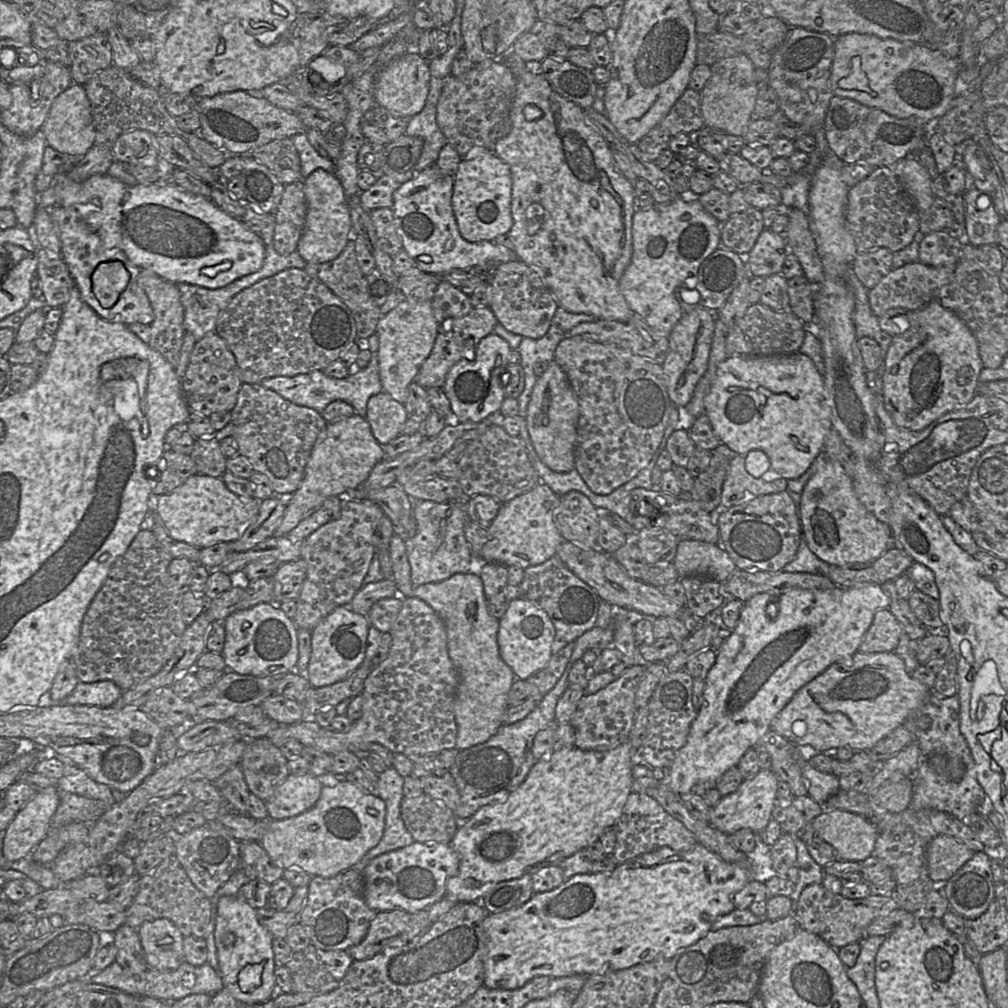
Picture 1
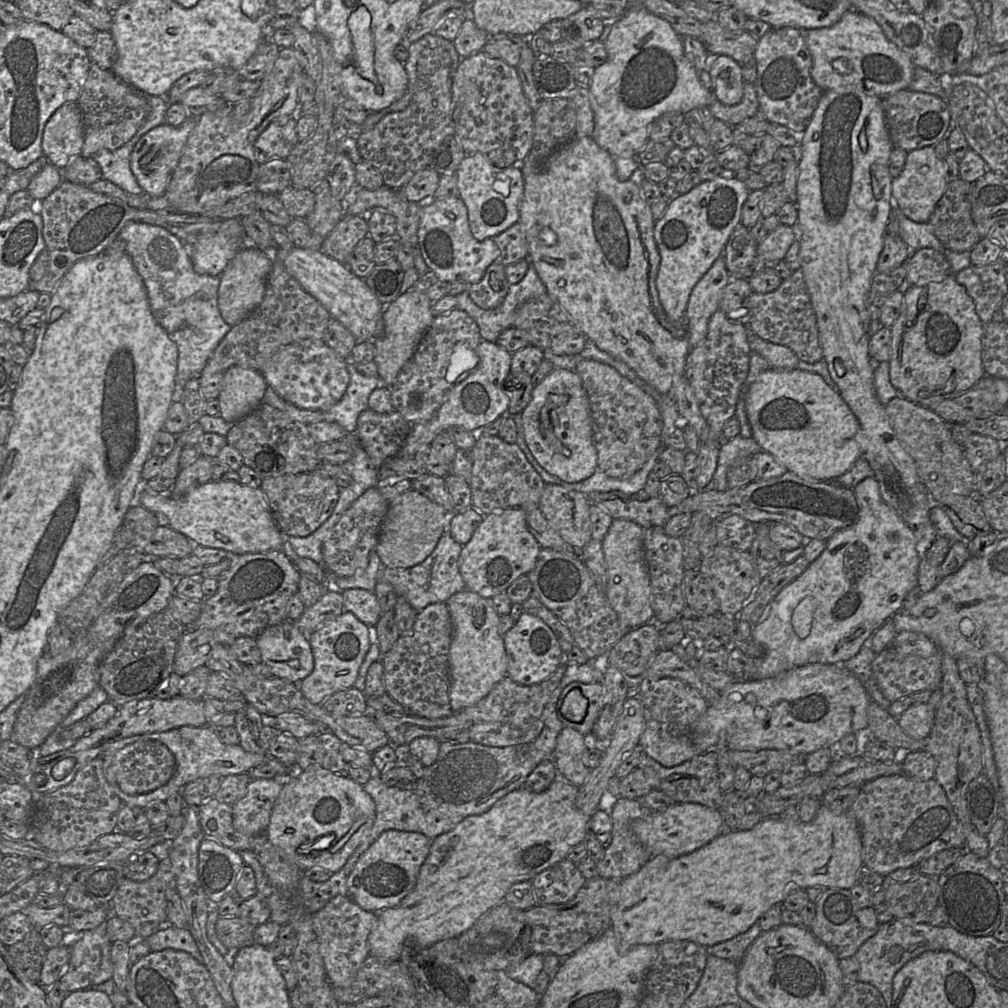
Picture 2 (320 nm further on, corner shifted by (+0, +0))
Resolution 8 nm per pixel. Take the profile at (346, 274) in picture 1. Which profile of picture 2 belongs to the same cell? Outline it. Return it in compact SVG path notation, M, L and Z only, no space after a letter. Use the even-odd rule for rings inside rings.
M344 215L332 232L324 238L319 251L343 265L348 265L350 255L366 236L368 236L366 219L358 215Z

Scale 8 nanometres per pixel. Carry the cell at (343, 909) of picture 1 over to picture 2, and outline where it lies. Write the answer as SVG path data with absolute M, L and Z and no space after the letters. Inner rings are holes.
M337 895L311 915L319 952L331 985L341 987L350 985L370 955L368 936L377 921L377 914L363 910L349 896Z

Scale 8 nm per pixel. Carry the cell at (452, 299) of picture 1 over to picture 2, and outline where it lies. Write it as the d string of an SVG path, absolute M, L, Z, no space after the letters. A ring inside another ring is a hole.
M493 262L483 278L467 288L472 301L483 309L494 309L501 305L510 287L505 274L505 265Z

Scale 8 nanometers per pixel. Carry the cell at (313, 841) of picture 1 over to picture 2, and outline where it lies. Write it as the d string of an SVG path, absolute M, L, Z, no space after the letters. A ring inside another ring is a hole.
M309 767L282 783L266 831L268 839L302 872L314 867L338 872L373 826L376 818L374 801L362 785L321 767ZM325 836L334 836L332 846L326 850L314 850L313 843ZM302 844L311 844L309 854L298 853Z

